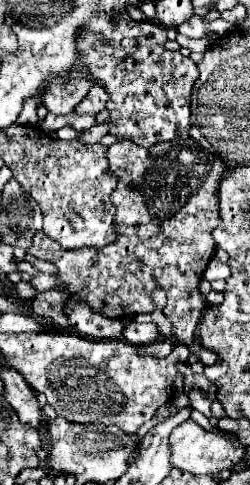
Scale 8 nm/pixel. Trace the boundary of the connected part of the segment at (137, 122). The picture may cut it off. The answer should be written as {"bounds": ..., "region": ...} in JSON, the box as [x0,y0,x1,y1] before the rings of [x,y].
{"bounds":[79,16,197,148],"region":[[[97,16],[95,20],[91,20],[91,24],[87,24],[87,32],[83,32],[81,36],[81,42],[79,42],[79,54],[87,60],[87,68],[89,68],[89,74],[93,76],[93,82],[95,84],[101,84],[103,88],[107,88],[109,92],[109,102],[107,102],[107,110],[111,112],[111,134],[117,136],[117,140],[133,140],[135,144],[143,146],[143,148],[149,148],[157,142],[165,142],[165,140],[175,140],[175,138],[183,138],[187,140],[189,138],[189,100],[191,100],[191,86],[197,78],[197,66],[191,58],[185,58],[181,52],[167,52],[163,48],[167,36],[165,36],[165,28],[161,24],[155,24],[155,22],[135,22],[135,20],[119,20],[119,24],[111,24],[107,20],[107,16]]]}

